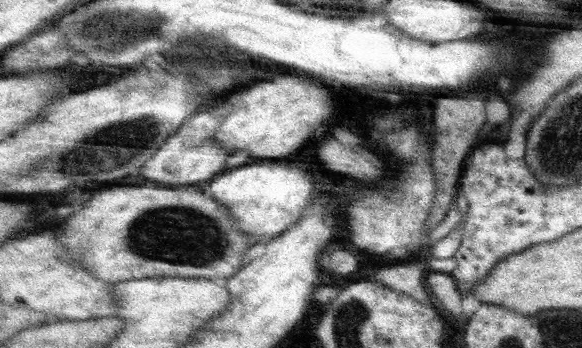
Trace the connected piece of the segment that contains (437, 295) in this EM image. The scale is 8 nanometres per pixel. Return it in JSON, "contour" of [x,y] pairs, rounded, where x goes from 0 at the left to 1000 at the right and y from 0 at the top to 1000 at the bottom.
{"contour":[[[744,782],[734,799],[734,822],[746,856],[747,871],[756,882],[759,874],[784,908],[784,914],[797,914],[797,925],[804,911],[794,908],[797,885],[794,885],[794,828],[785,805],[773,787],[763,782]]]}

